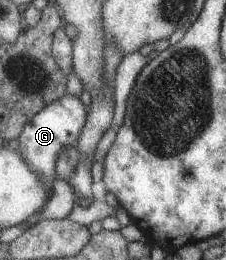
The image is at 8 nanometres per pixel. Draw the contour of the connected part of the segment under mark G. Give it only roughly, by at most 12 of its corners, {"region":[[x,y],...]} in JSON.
{"region":[[65,93],[30,117],[16,152],[51,190],[86,114]]}

